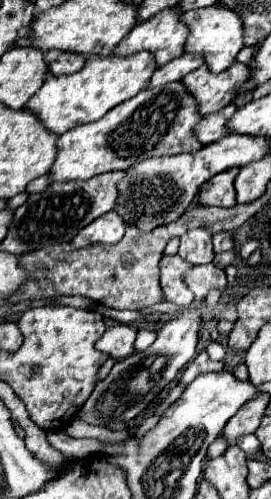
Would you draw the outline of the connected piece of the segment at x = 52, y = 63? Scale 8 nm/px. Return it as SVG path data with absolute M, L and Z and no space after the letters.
M46 52L44 62L48 64L48 74L62 76L78 72L86 60L82 56L70 56L70 52Z

